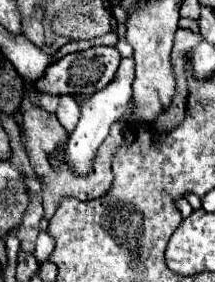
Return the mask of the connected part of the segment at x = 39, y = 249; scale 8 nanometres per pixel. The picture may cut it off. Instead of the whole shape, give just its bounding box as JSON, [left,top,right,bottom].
[35,232,55,262]

